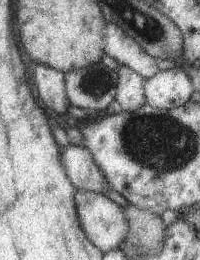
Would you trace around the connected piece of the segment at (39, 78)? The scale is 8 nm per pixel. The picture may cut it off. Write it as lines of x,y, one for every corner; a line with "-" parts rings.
41,64
31,66
31,82
37,98
57,114
67,114
69,100
65,96
63,73

